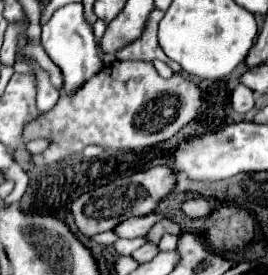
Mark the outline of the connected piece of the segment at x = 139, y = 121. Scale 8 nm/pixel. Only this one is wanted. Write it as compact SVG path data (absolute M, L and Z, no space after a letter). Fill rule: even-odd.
M116 60L114 64L110 64L102 72L98 72L98 76L90 78L74 96L60 96L58 104L50 112L40 114L34 124L28 124L26 140L44 138L44 136L54 138L54 144L48 150L34 156L36 166L46 166L46 164L58 162L74 152L84 150L84 146L88 146L88 144L100 144L100 146L120 150L120 152L134 152L134 150L152 148L154 144L172 138L184 124L188 124L198 114L198 108L200 108L200 90L194 82L182 78L180 74L174 74L172 78L166 80L156 72L152 62Z

